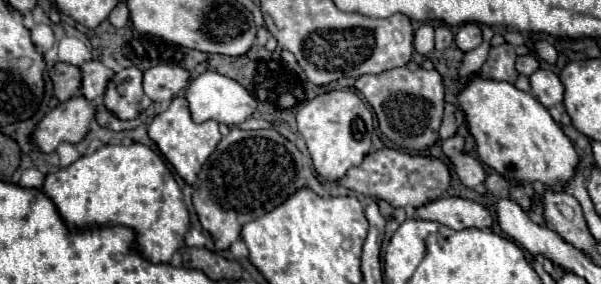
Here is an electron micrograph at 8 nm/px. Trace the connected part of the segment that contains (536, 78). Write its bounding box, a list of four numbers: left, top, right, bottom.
[531,70,563,108]

